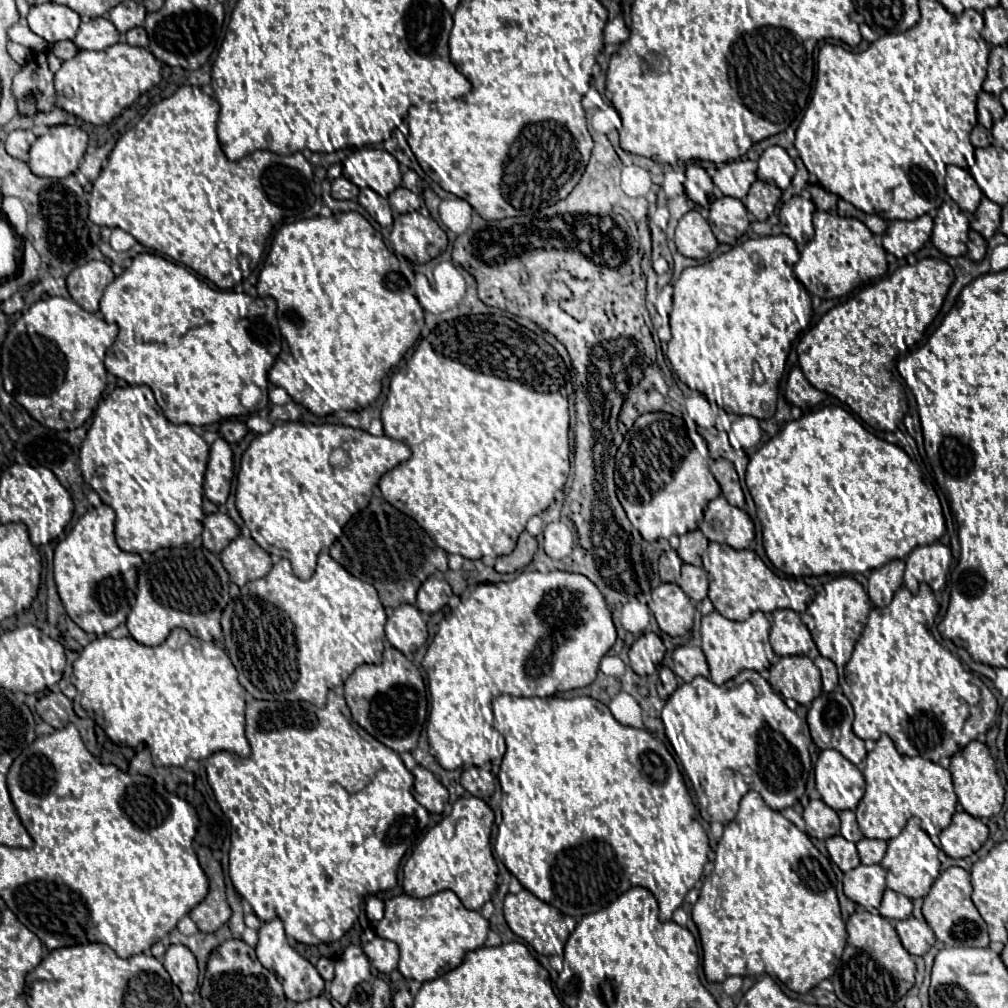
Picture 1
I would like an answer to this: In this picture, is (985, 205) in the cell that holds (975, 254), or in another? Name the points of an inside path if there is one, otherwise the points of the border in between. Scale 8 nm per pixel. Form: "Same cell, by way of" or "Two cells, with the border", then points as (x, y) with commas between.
Two cells, with the border (971, 229), (974, 229), (976, 232), (979, 232), (987, 241)

